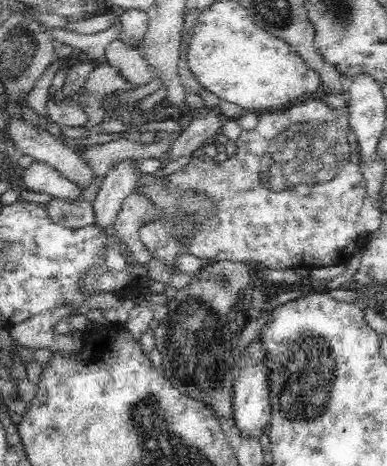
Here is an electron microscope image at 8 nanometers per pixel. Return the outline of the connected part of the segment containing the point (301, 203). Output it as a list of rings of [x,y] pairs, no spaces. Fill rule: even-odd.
[[[308,98],[301,103],[293,103],[291,106],[282,107],[280,110],[260,111],[256,113],[258,123],[252,130],[242,130],[237,139],[237,150],[232,157],[227,158],[224,163],[214,163],[212,157],[206,154],[192,157],[190,162],[170,176],[172,187],[190,187],[192,191],[207,191],[215,199],[215,206],[219,212],[215,220],[208,223],[196,235],[189,254],[207,258],[208,260],[228,260],[233,262],[254,262],[273,269],[286,269],[296,267],[316,268],[328,267],[328,265],[352,265],[357,259],[360,251],[365,245],[367,231],[360,220],[360,209],[366,199],[367,185],[360,172],[360,154],[358,154],[359,141],[356,138],[346,111],[332,108],[322,99]]]

